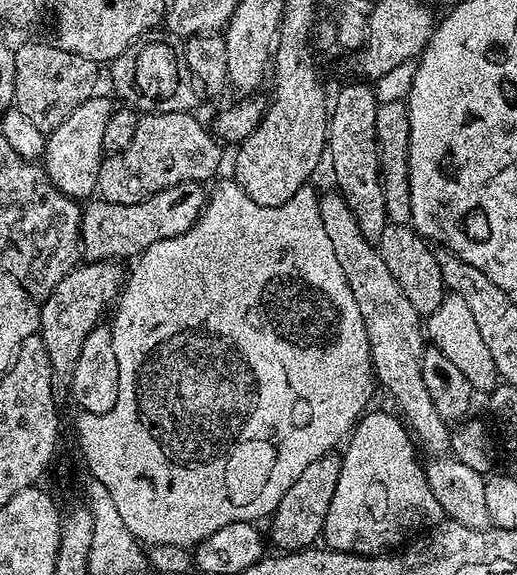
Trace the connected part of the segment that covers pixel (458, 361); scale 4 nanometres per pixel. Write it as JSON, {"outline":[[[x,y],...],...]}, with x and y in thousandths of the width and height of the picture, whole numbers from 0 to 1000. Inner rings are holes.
{"outline":[[[874,508],[861,513],[853,530],[828,546],[818,572],[836,605],[857,610],[857,617],[865,617],[867,628],[901,656],[903,666],[911,666],[915,678],[925,685],[952,685],[965,668],[957,626],[952,624],[950,612],[934,597],[925,565],[917,560],[917,550],[911,548],[899,522]]]}

